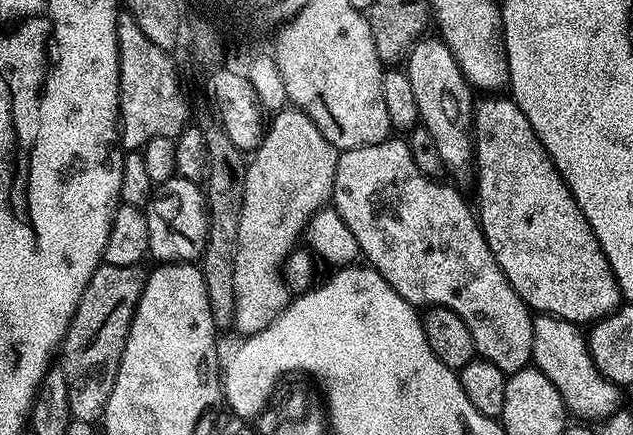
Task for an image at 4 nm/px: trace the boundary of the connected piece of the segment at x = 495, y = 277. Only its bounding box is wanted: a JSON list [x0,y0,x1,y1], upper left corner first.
[331,138,533,374]

